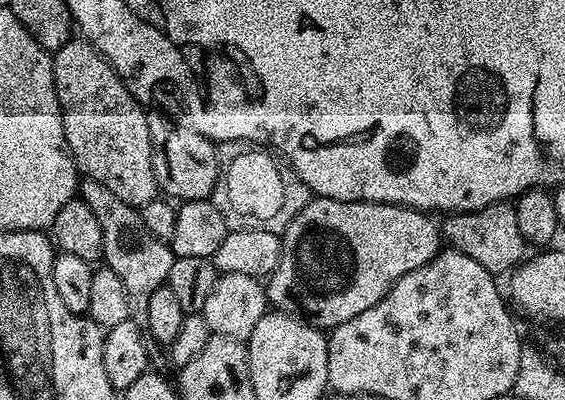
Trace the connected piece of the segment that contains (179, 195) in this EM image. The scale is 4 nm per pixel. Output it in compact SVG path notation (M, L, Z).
M150 111L147 112L146 118L148 119L150 138L152 139L152 171L156 175L159 190L167 198L178 203L207 200L213 194L220 176L220 161L218 165L218 153L214 150L217 149L215 142L208 140L204 135L200 135L189 124L177 125L176 122L169 121L162 113Z

